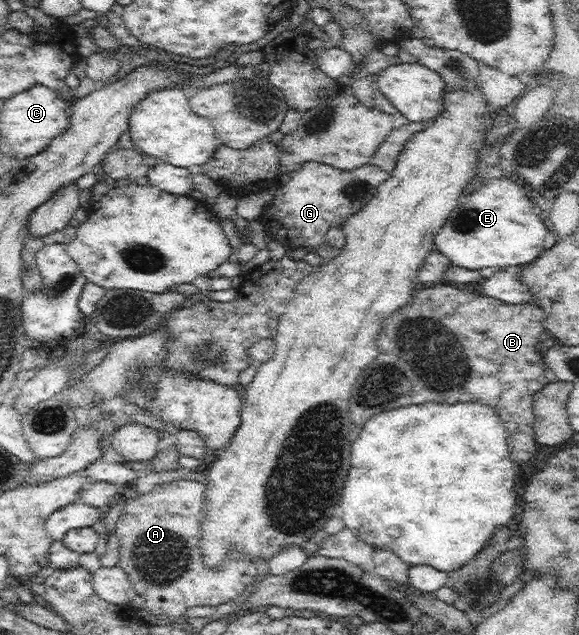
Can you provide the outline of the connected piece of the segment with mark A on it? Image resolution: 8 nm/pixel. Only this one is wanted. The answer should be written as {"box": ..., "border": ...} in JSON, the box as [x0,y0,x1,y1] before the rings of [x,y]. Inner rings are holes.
{"box":[115,479,258,617],"border":[[[179,479],[177,482],[165,482],[147,494],[139,494],[127,499],[120,511],[121,518],[116,522],[115,533],[121,546],[118,566],[128,575],[131,585],[137,594],[146,600],[147,611],[155,616],[179,617],[191,606],[214,606],[229,602],[245,592],[249,584],[258,576],[256,564],[247,559],[233,547],[221,564],[221,568],[209,568],[201,554],[201,518],[205,508],[205,482]]]}

